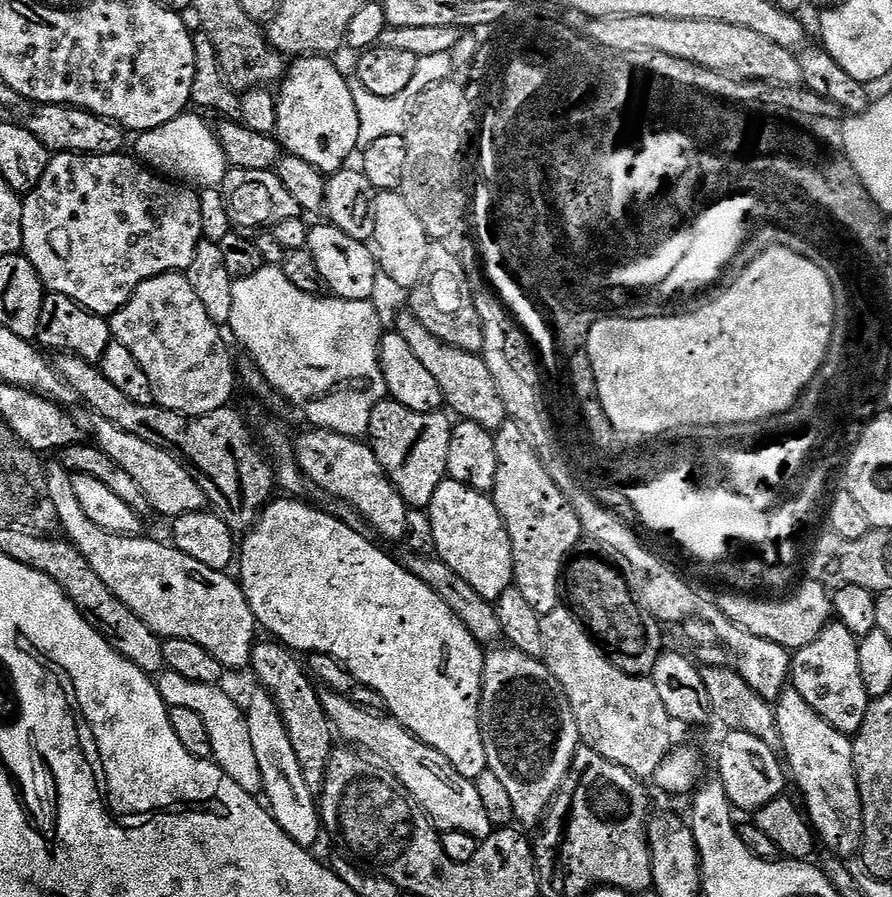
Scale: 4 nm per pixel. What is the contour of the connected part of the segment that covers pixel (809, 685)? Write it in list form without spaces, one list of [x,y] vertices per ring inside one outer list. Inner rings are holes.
[[[841,622],[825,626],[822,634],[810,642],[810,646],[795,649],[792,658],[791,687],[802,694],[806,702],[822,718],[825,718],[836,730],[847,736],[860,732],[866,718],[866,710],[871,697],[862,682],[862,665],[858,663],[858,637]]]

